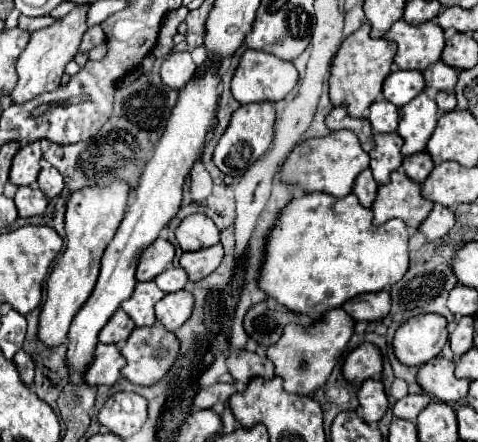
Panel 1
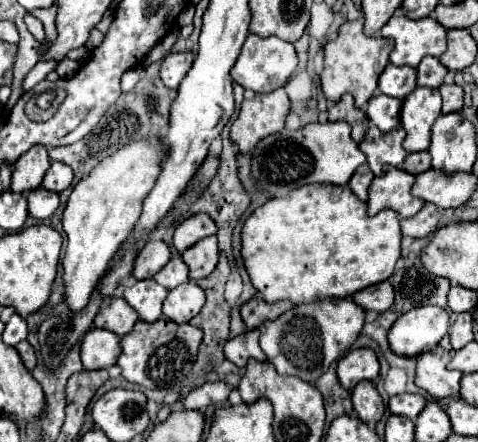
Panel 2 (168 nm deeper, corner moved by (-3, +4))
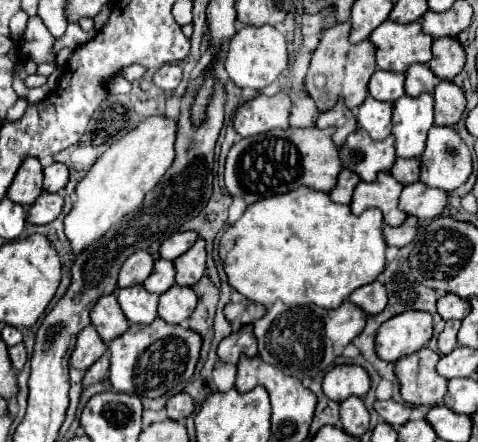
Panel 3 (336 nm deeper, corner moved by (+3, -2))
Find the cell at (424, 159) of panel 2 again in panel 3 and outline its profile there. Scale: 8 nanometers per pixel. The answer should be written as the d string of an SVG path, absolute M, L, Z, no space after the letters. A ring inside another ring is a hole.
M396 159L390 169L390 175L398 179L402 185L414 183L420 179L420 161L418 159Z

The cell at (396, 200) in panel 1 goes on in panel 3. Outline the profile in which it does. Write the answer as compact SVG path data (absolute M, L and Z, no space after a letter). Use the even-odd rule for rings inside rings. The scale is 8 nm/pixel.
M380 173L376 181L366 183L360 181L356 185L354 197L352 197L352 213L360 215L362 211L376 207L384 213L384 223L388 225L400 225L408 217L404 211L398 209L398 197L402 193L402 183L396 183L396 179L390 173Z

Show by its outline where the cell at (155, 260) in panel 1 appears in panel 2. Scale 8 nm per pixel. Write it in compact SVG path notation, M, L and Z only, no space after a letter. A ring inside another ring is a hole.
M162 239L146 241L146 245L138 251L138 257L134 259L132 277L134 279L150 279L168 261L170 261L170 249L168 249L168 245Z

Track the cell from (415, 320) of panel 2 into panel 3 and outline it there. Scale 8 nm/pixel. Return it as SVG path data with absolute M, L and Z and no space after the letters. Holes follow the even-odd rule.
M404 311L388 319L376 335L376 353L384 361L398 361L426 347L434 335L432 315L426 311Z

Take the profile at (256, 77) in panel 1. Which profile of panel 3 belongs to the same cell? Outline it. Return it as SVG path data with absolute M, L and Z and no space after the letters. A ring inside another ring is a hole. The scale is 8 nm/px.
M242 27L234 35L234 41L228 47L228 55L224 61L224 69L228 71L234 85L250 87L254 91L262 91L264 87L272 85L286 67L288 47L282 31L276 27Z

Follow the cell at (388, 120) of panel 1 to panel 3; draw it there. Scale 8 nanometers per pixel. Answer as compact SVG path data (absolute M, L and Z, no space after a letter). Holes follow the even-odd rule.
M368 97L358 107L358 125L366 129L372 139L386 139L392 131L392 103Z

